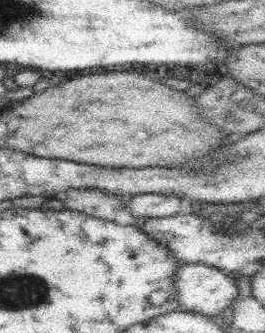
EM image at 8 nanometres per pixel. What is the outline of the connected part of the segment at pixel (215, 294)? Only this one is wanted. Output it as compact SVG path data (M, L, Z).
M204 263L183 264L175 272L174 282L177 302L183 306L183 311L185 312L195 312L195 314L203 314L205 316L218 316L240 297L236 275Z

